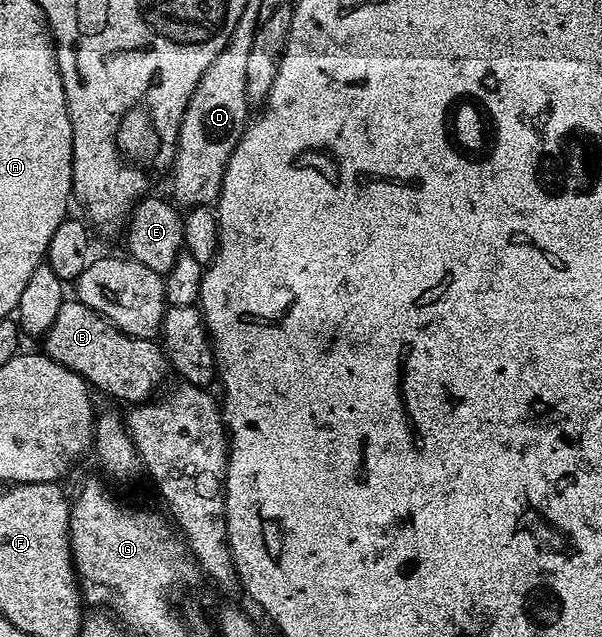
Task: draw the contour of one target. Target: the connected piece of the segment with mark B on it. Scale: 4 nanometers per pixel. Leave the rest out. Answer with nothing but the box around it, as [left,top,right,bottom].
[44,298,168,406]

